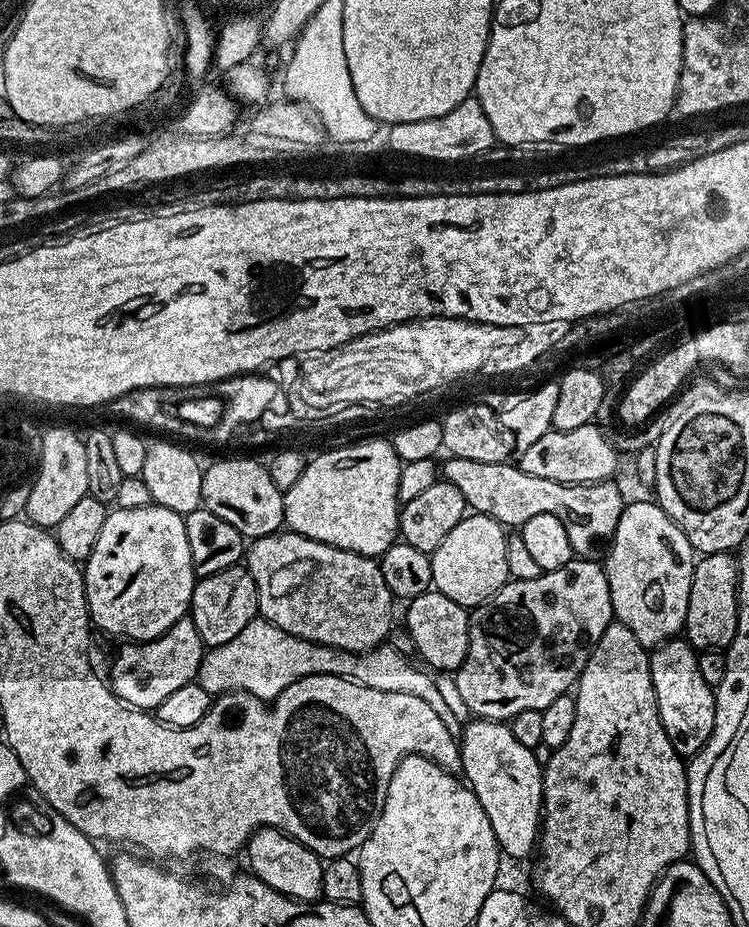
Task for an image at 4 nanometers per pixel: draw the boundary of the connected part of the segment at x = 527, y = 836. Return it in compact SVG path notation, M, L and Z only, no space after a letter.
M469 719L463 725L458 737L460 745L460 772L469 788L478 798L482 810L486 810L486 818L490 818L490 826L494 826L494 838L498 842L501 853L524 862L528 855L535 853L542 831L544 815L544 769L537 753L527 748L514 738L511 727L499 720Z

